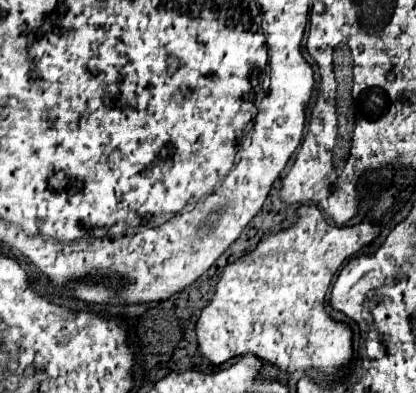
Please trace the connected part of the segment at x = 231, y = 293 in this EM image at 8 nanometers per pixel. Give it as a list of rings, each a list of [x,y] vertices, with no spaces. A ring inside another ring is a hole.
[[[298,206],[296,222],[292,226],[280,232],[264,234],[254,250],[248,250],[244,256],[222,270],[216,292],[202,308],[202,314],[196,322],[198,352],[216,366],[234,356],[250,352],[284,372],[314,368],[324,376],[344,374],[352,360],[352,330],[348,324],[328,316],[324,298],[330,288],[330,278],[340,270],[344,258],[351,258],[356,250],[362,250],[374,242],[380,231],[380,227],[373,224],[369,216],[354,226],[332,226],[322,218],[318,206]]]

